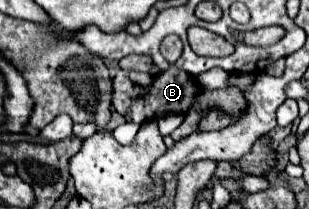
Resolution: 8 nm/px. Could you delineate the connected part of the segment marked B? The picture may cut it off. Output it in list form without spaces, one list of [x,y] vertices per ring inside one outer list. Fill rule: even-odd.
[[[170,65],[166,71],[154,75],[154,81],[148,87],[142,85],[134,85],[128,79],[126,71],[118,71],[114,77],[114,109],[124,115],[130,117],[134,123],[146,123],[152,119],[158,119],[166,113],[178,113],[178,115],[186,115],[196,99],[200,95],[200,85],[196,83],[196,79],[190,73],[180,71],[176,65]]]

